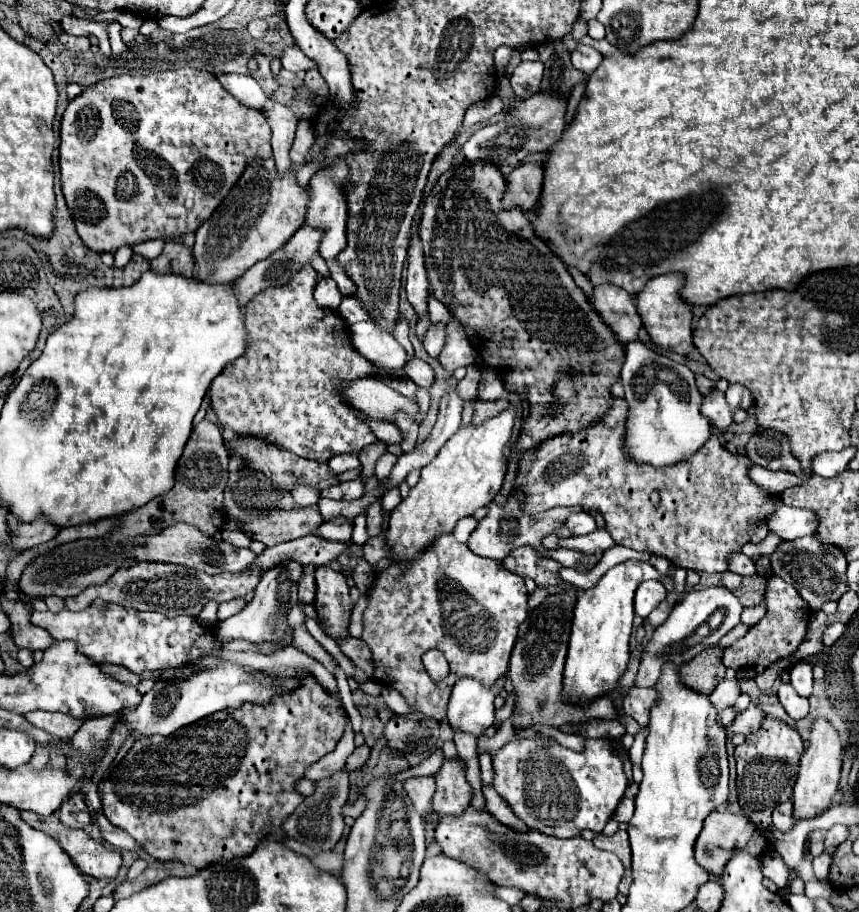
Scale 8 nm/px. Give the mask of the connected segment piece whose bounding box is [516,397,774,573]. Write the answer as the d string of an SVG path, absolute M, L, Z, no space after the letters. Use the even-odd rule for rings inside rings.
M614 397L612 399L612 405L610 409L606 411L606 415L592 423L590 427L582 427L574 433L566 433L566 435L560 435L560 437L552 437L548 439L542 447L538 447L536 451L528 451L522 455L520 459L520 471L518 471L518 477L516 477L516 491L520 495L524 495L524 511L528 515L536 515L536 513L542 513L542 511L548 511L552 507L558 507L558 505L564 505L564 507L572 507L572 505L578 505L586 511L598 511L604 521L606 521L606 531L612 535L612 539L616 543L622 543L624 547L630 547L630 549L636 549L636 551L648 551L648 553L654 553L654 555L662 555L662 557L668 557L672 565L678 565L678 567L684 567L684 569L694 569L694 571L708 571L708 573L714 573L714 571L726 571L728 565L726 565L726 559L730 553L734 551L740 551L740 547L746 543L746 537L748 537L748 529L758 523L758 521L764 521L772 511L774 511L774 501L772 501L772 495L768 491L764 491L762 487L754 485L748 477L748 467L752 465L752 461L746 457L746 455L732 455L730 451L726 451L722 447L722 443L718 441L716 435L710 435L710 439L694 453L690 455L690 459L682 461L682 463L676 463L674 467L646 467L646 465L638 465L630 459L630 455L626 455L626 447L624 447L624 433L626 433L626 419L628 419L628 403L624 397ZM652 491L658 491L660 493L660 507L652 507L648 495Z

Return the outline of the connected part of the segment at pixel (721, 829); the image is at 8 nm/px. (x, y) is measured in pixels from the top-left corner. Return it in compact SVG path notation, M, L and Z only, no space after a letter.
M712 811L696 839L694 857L698 865L710 875L722 875L728 859L746 847L754 829L754 823L744 815Z

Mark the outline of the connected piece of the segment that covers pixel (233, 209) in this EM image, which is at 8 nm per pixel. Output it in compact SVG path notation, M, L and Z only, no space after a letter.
M272 157L250 161L226 199L196 231L192 251L198 279L206 279L208 283L236 281L254 263L280 249L304 225L308 201L308 187L296 181L292 169L286 175L278 175Z

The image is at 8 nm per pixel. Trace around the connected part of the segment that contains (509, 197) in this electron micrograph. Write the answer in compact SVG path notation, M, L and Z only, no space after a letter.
M524 163L516 167L508 175L508 191L502 199L504 207L520 207L522 211L532 209L538 203L538 195L542 193L542 181L544 181L544 169L538 163Z

